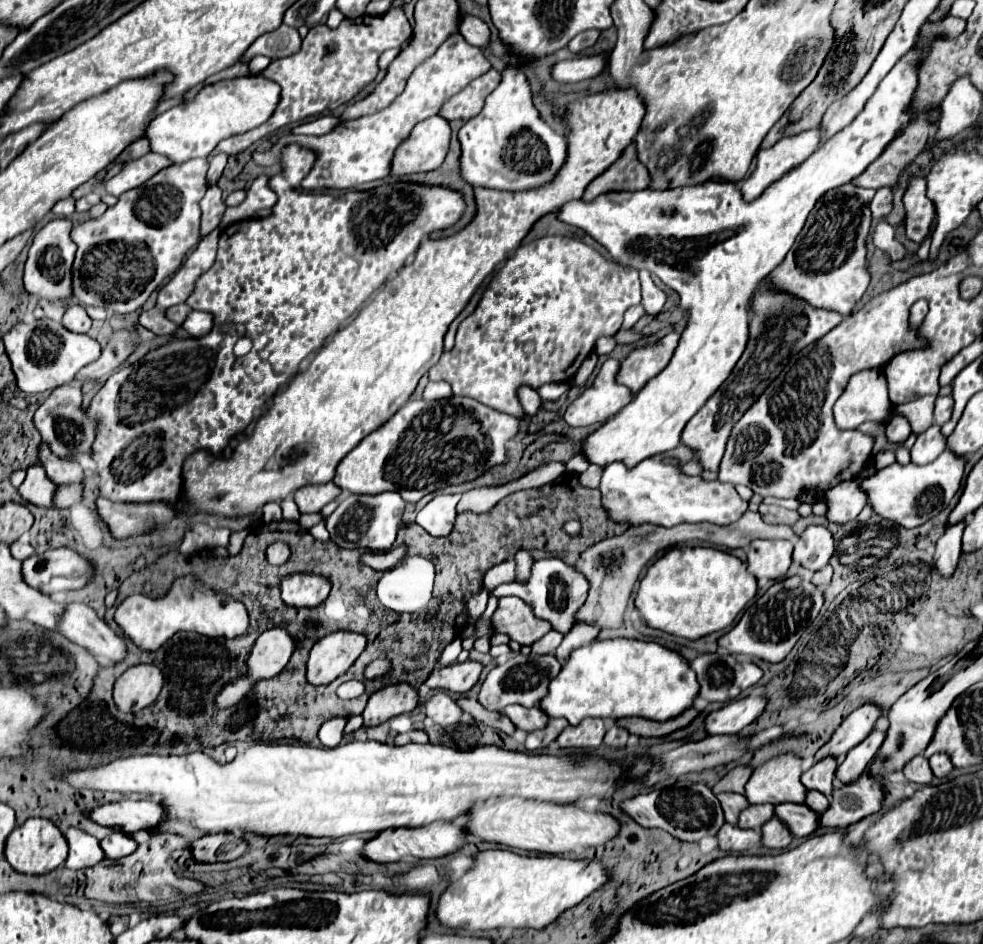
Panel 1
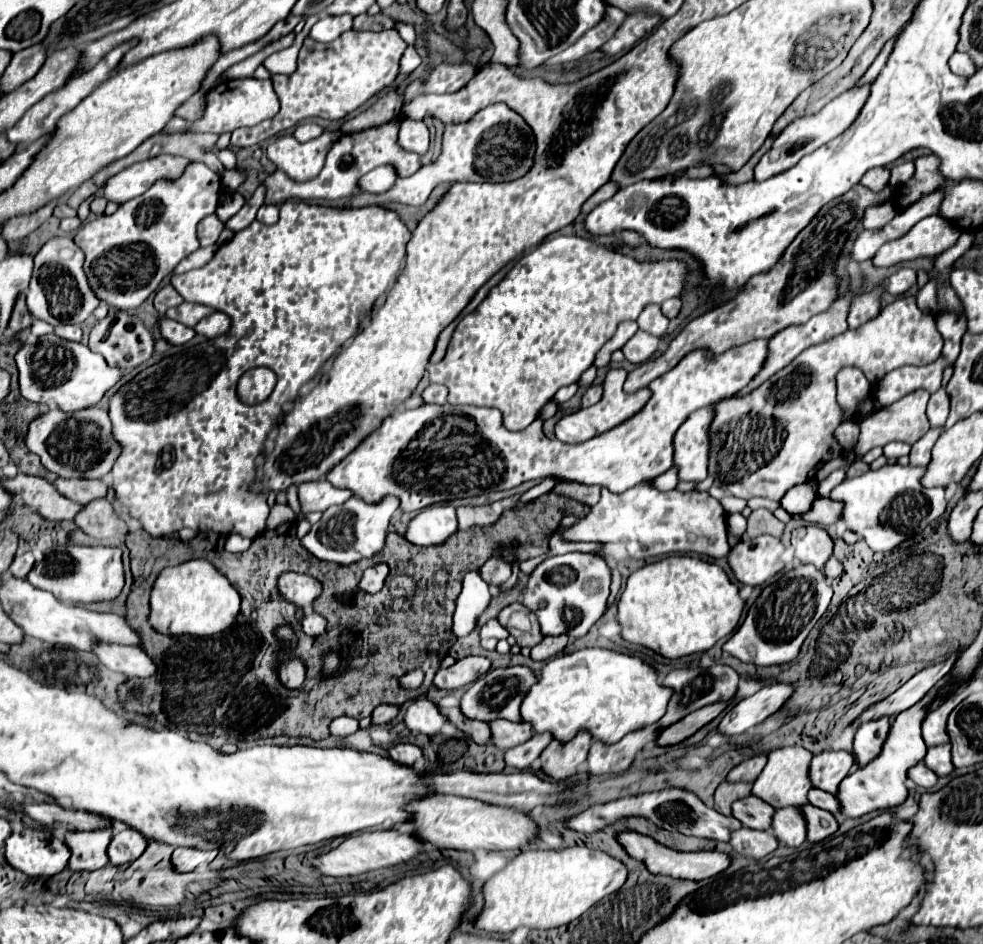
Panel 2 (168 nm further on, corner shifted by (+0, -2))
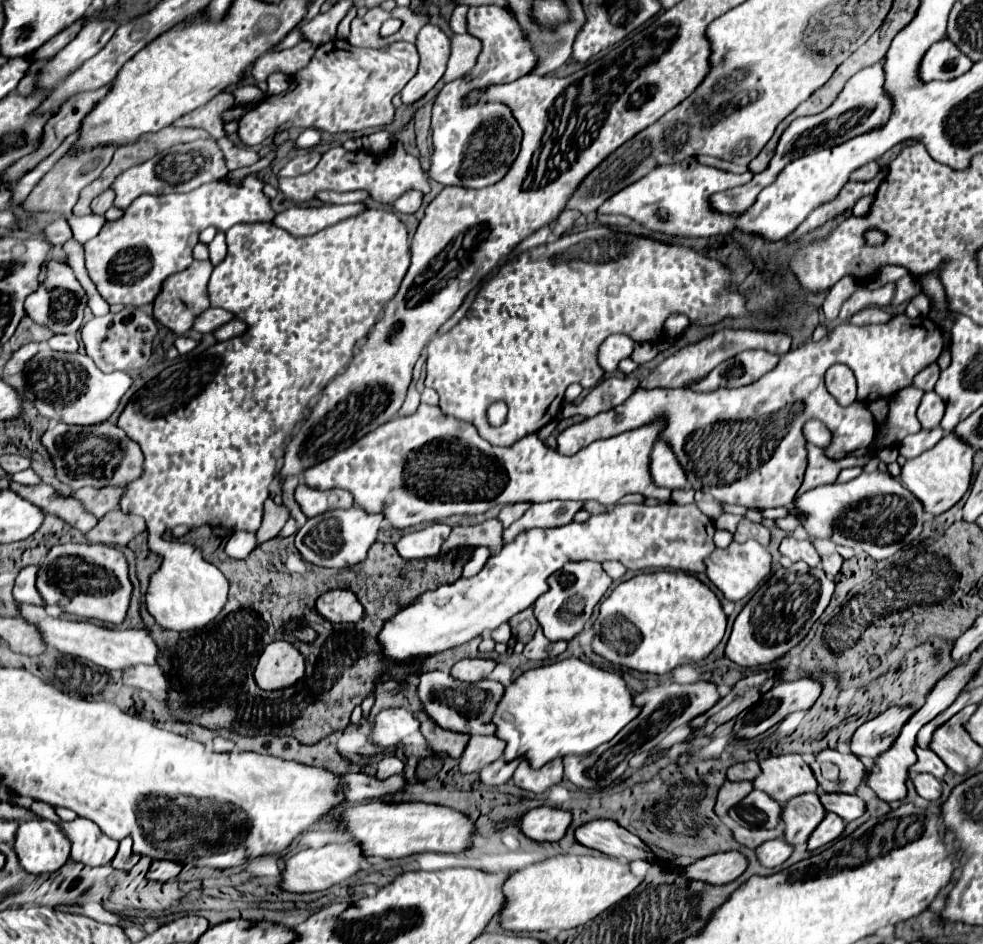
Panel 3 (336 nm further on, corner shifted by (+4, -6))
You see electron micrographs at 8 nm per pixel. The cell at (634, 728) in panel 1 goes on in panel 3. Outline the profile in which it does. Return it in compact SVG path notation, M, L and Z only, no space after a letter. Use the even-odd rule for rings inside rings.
M754 673L754 675L748 675L744 679L740 679L732 691L720 699L718 705L714 705L708 713L704 715L698 715L694 717L688 727L692 731L696 729L702 729L706 723L716 723L716 725L722 725L730 719L734 719L740 711L744 711L746 707L754 705L770 687L774 685L774 681L770 679L768 683L768 677L766 673Z

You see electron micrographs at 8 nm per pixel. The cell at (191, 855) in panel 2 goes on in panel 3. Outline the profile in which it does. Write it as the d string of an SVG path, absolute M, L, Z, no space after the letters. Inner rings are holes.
M168 859L152 861L152 867L148 871L148 879L170 881L170 879L176 879L180 875L180 871L182 871L182 865L176 861L168 861Z

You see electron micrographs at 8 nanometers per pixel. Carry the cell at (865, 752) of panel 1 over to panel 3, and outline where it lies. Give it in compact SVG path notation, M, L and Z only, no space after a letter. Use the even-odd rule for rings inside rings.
M890 707L888 711L880 713L878 717L860 725L852 737L850 749L856 757L870 757L876 759L882 755L898 737L902 723L914 713L910 707Z

